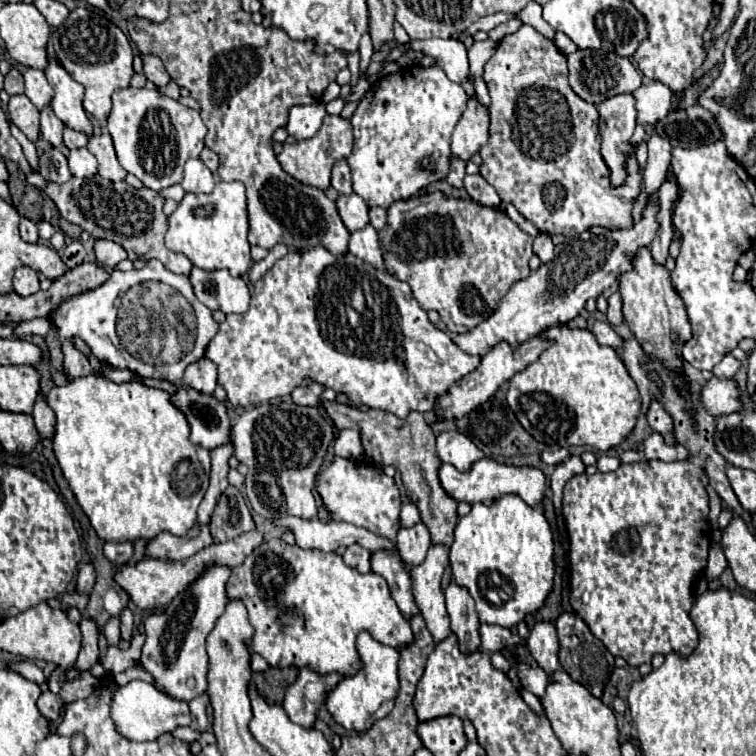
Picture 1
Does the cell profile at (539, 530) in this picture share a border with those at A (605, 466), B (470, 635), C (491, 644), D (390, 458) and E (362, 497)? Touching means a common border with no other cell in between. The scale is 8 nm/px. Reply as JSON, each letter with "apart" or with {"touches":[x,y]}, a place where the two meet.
{"A":"apart","B":{"touches":[471,596]},"C":{"touches":[496,624]},"D":{"touches":[453,533]},"E":"apart"}

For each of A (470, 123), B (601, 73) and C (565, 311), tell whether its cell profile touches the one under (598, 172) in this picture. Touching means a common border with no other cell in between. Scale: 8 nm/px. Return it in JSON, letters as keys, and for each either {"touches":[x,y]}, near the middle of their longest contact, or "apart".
{"A":{"touches":[488,131]},"B":{"touches":[573,89]},"C":{"touches":[621,228]}}

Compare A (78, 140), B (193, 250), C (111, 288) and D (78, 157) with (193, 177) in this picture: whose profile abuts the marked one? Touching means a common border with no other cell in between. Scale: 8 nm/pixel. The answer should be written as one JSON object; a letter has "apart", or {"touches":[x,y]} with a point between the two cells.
{"A":"apart","B":{"touches":[203,193]},"C":"apart","D":"apart"}

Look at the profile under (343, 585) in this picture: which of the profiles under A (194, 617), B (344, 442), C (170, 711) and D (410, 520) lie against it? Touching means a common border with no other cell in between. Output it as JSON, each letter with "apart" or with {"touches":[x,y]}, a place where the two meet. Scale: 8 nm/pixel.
{"A":{"touches":[226,585]},"B":"apart","C":"apart","D":"apart"}

